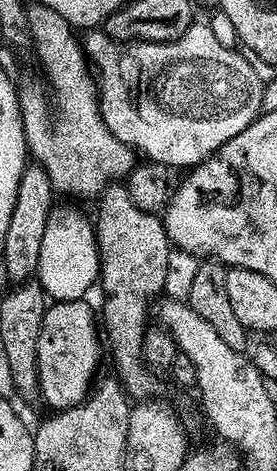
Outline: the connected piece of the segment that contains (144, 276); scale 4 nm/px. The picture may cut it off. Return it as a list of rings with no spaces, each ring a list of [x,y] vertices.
[[[126,185],[108,186],[99,195],[97,205],[99,215],[94,216],[93,225],[95,242],[99,246],[101,287],[107,297],[103,302],[103,314],[101,310],[101,324],[105,329],[106,343],[108,340],[111,344],[111,354],[115,357],[114,373],[132,399],[143,400],[148,397],[147,389],[153,377],[143,361],[143,337],[149,328],[147,313],[150,310],[152,313],[153,303],[163,294],[169,252],[173,247],[162,217],[137,208]]]

